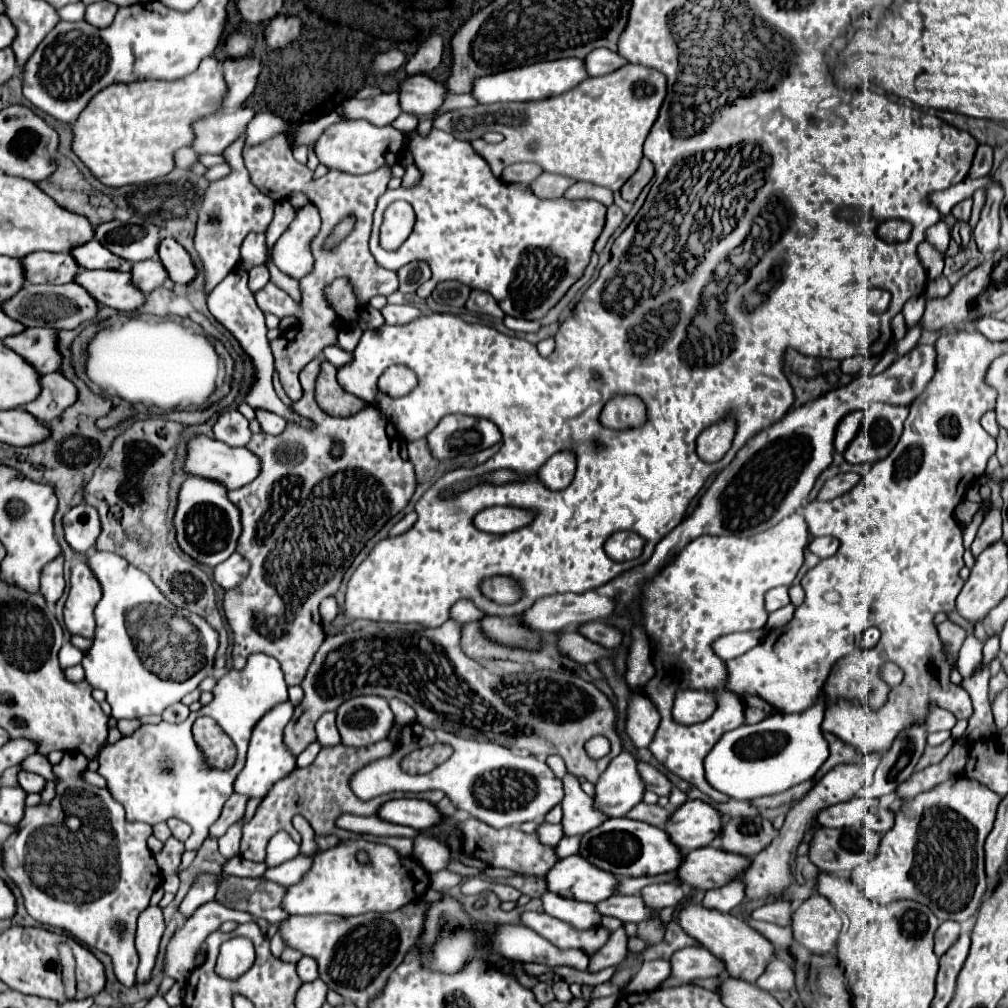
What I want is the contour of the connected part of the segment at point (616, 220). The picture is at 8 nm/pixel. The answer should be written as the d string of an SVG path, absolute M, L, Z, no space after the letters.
M612 205L612 207L608 207L604 231L602 231L602 235L598 237L598 241L596 241L596 247L594 247L594 251L596 251L596 253L600 253L600 251L604 249L604 245L608 243L610 235L612 235L612 233L618 229L618 225L622 223L622 219L624 219L624 213L622 213L622 209L620 209L618 205Z

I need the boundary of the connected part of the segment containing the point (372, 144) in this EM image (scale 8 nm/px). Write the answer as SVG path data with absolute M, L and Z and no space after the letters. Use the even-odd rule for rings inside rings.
M340 121L332 127L328 127L320 139L316 141L316 155L320 163L324 163L330 169L362 175L376 171L384 165L394 165L400 159L402 149L406 147L406 135L394 129L392 125L372 125L370 121Z

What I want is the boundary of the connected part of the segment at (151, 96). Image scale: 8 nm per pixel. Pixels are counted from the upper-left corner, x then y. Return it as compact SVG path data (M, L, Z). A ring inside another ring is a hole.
M202 59L200 67L178 81L134 81L102 89L74 123L74 153L108 187L144 183L176 169L174 153L194 143L194 121L222 109L226 81L220 61Z

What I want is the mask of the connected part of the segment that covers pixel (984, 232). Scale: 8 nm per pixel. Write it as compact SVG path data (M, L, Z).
M982 177L978 181L966 179L960 185L956 185L954 189L980 189L980 187L988 189L988 199L986 199L986 205L982 209L980 221L973 229L973 236L976 245L978 245L978 251L984 253L984 255L992 255L998 249L998 241L1000 241L998 207L1000 207L1000 201L1002 201L1002 189L992 185L990 177Z

